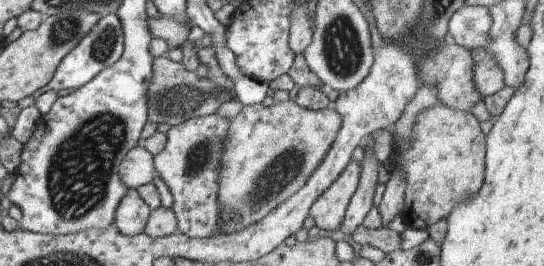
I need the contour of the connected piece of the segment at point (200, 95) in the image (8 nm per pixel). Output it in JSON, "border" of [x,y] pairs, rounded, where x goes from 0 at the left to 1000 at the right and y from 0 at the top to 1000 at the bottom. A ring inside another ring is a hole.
{"border":[[[296,207],[281,218],[278,233],[278,308],[270,323],[268,459],[281,459],[287,470],[303,462],[316,477],[351,440],[386,432],[426,365],[428,357],[417,361],[417,346],[399,353],[392,308],[384,308],[381,289],[362,293],[362,278],[340,263],[329,229],[314,229],[305,207]]]}

